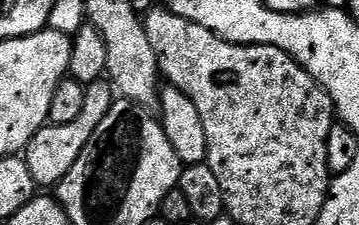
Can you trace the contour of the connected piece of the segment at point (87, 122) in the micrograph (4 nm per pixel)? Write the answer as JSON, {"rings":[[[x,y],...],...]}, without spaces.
{"rings":[[[102,79],[86,84],[84,108],[81,109],[80,116],[76,120],[71,121],[68,125],[53,126],[48,123],[34,135],[23,153],[23,158],[29,165],[29,171],[33,175],[36,186],[45,189],[58,186],[65,174],[73,167],[73,163],[80,156],[81,149],[88,143],[97,126],[101,125],[101,121],[105,119],[105,114],[108,113],[114,102],[115,91],[108,80]]]}

